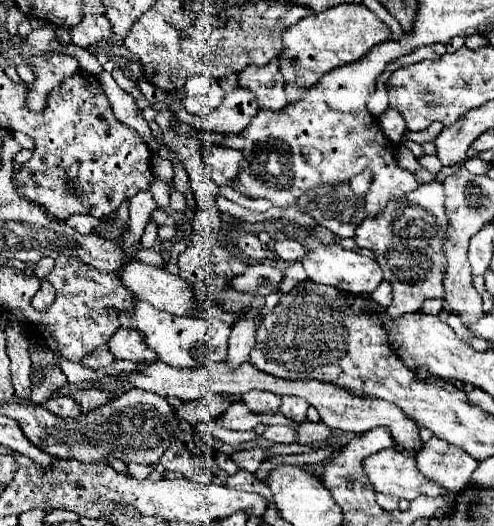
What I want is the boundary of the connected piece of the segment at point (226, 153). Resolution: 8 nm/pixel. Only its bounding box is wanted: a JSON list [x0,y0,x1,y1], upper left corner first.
[202,146,240,186]

